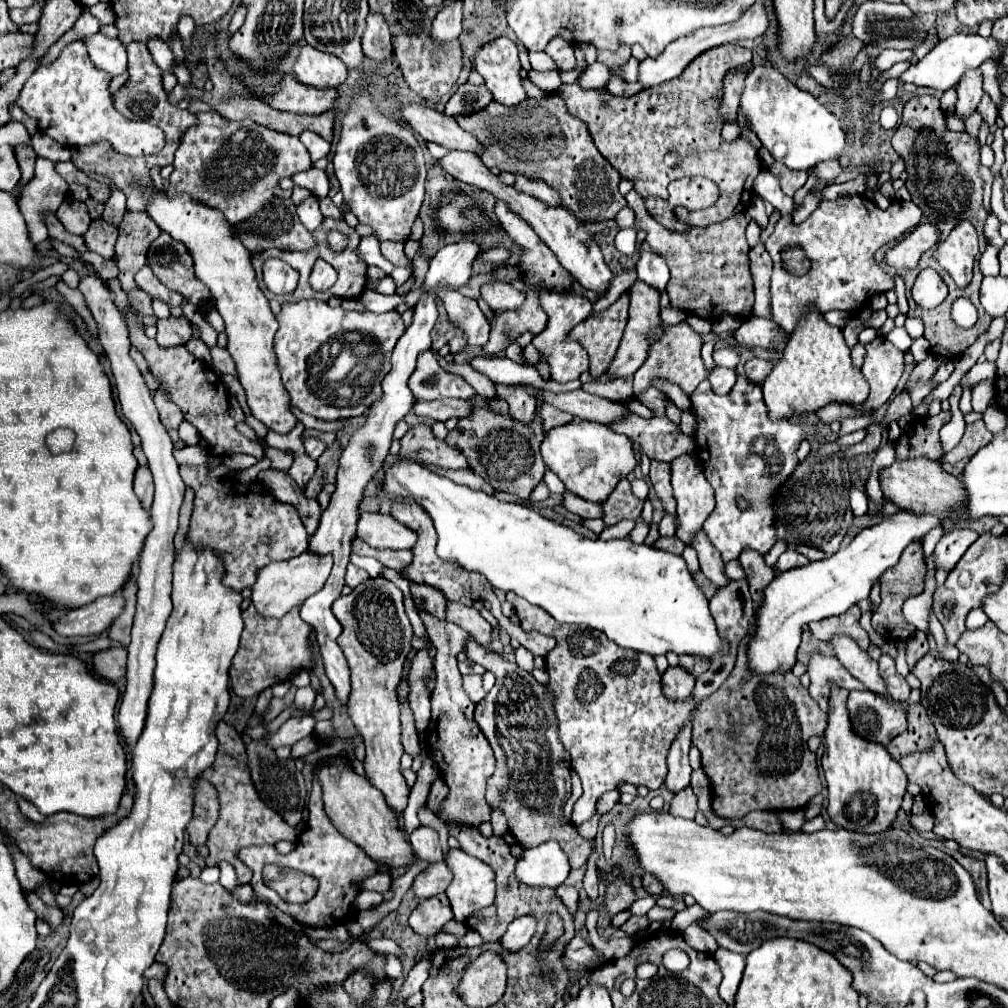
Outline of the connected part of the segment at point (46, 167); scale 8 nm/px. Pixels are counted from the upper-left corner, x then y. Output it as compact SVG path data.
M39 156L35 164L35 176L13 194L21 214L27 220L31 240L35 244L43 242L47 238L45 214L55 212L67 198L67 182L55 172L51 160Z

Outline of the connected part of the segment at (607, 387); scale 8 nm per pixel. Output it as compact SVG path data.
M633 376L627 378L617 378L613 382L607 384L583 384L583 390L601 398L609 398L609 400L631 400L633 392L631 392L631 384L633 384Z

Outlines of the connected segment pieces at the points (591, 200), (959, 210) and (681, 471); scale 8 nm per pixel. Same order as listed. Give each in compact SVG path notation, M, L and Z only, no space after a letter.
M555 92L547 94L543 100L529 98L515 108L491 102L483 112L463 116L463 120L457 122L463 130L487 144L487 152L481 156L487 168L497 166L503 172L545 182L559 192L561 206L583 222L611 220L623 206L627 206L625 196L619 192L619 172L599 154L591 142L587 126L567 114L563 100L559 100Z
M915 96L903 108L903 120L893 136L893 148L905 160L907 166L907 190L913 202L923 210L921 222L931 222L941 234L949 234L957 220L969 220L977 232L983 250L987 240L983 238L983 224L987 212L981 206L983 180L979 178L979 142L969 134L951 132L947 128L945 112L939 108L939 100L933 96Z
M689 454L671 462L671 484L675 490L677 516L681 522L677 528L677 538L691 546L695 532L699 532L703 520L707 520L715 508L711 484L707 484L703 468L699 468L699 460Z

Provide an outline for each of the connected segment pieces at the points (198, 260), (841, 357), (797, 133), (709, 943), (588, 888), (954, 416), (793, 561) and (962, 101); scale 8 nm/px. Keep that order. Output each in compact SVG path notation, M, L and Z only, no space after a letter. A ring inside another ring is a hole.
M155 190L151 204L147 206L147 214L173 240L187 244L187 250L195 260L195 274L211 290L215 308L225 320L225 332L229 336L227 350L235 360L239 382L247 394L247 406L251 408L253 416L261 420L269 430L275 430L279 434L291 432L297 424L297 418L291 412L291 400L281 382L281 372L273 350L273 336L279 324L269 308L269 300L255 280L251 254L243 250L243 244L233 236L231 226L223 220L223 214L219 210L203 206L191 200L191 196L169 198L167 192Z
M811 312L807 320L801 320L783 352L783 360L775 364L771 376L767 376L761 386L771 420L815 414L819 408L825 408L833 402L863 404L867 400L869 384L861 370L853 368L851 350L843 340L843 332L835 326L829 326L819 312Z
M757 66L747 72L741 108L761 144L777 162L783 162L791 170L807 170L817 162L839 158L845 148L841 120L809 92L797 90L795 84L773 66Z
M691 924L685 930L685 940L689 946L693 946L695 950L713 954L719 948L715 938L711 938L701 926Z
M597 850L591 852L589 860L587 860L587 872L585 872L585 892L591 900L595 900L599 896L599 874L597 874Z
M957 386L953 390L953 396L949 398L951 402L951 420L947 422L947 426L941 428L941 446L943 446L943 454L941 458L937 460L939 464L943 462L943 456L953 450L953 446L961 440L963 436L963 430L965 430L965 420L963 420L963 414L959 412L959 398L961 398L961 388Z
M793 548L787 550L787 552L783 552L781 558L777 560L777 568L779 568L779 572L783 572L783 570L791 570L791 568L797 568L797 566L803 566L803 564L809 564L809 558L803 556L803 554L799 554L799 552L795 552Z
M979 68L963 72L963 76L957 84L957 94L959 94L957 110L955 110L957 114L967 116L967 114L977 110L977 104L981 102L981 96L983 96L981 84L983 84L983 76L981 76Z

